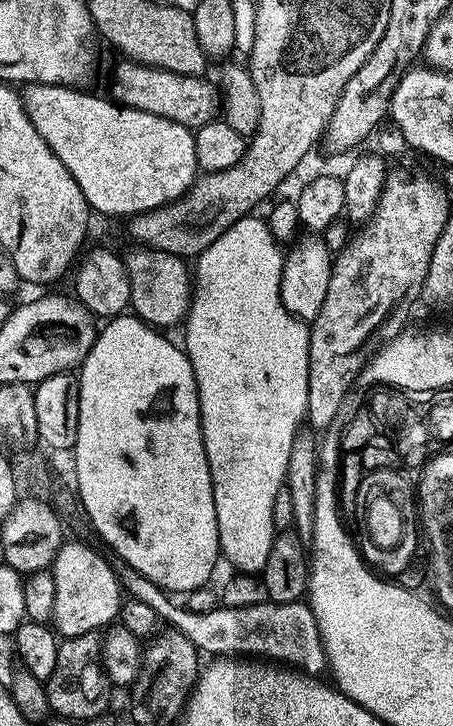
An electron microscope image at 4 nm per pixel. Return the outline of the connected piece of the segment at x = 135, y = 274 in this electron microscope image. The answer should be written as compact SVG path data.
M143 250L127 257L130 274L131 311L145 324L151 324L157 330L169 330L176 323L183 321L192 307L194 280L183 259L169 252Z

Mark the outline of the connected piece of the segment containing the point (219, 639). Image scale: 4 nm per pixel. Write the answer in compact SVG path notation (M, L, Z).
M152 584L134 598L154 608L157 617L164 619L179 635L187 638L205 655L220 658L259 658L300 669L305 675L318 676L327 669L324 639L311 607L303 601L274 603L265 601L248 607L217 606L212 611L194 613L185 605L173 604L163 589Z

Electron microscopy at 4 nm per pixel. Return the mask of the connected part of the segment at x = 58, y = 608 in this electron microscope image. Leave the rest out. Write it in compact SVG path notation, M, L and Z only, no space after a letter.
M61 543L56 561L52 563L55 595L52 620L61 637L77 636L87 632L100 632L113 623L122 612L122 580L108 565L104 556L99 556L84 544Z

